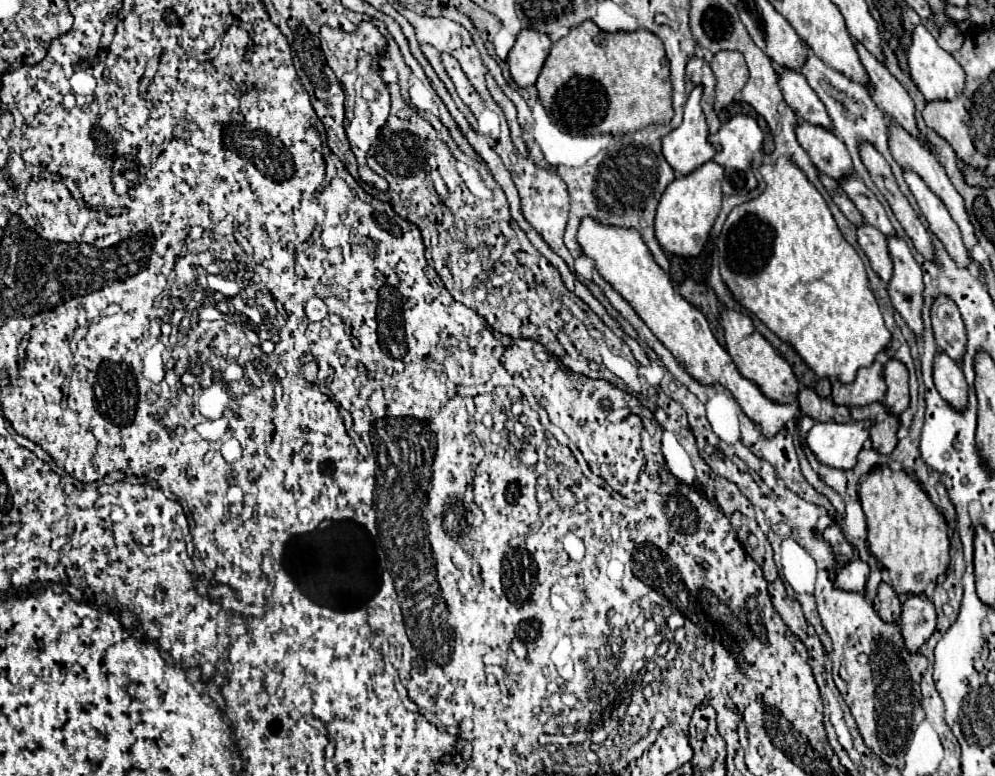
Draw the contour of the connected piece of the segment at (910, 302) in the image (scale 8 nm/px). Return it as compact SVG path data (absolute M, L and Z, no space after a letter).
M889 237L889 253L893 259L893 277L889 281L889 295L893 307L899 311L899 315L905 319L909 329L923 337L923 277L921 267L915 263L909 247L899 237Z

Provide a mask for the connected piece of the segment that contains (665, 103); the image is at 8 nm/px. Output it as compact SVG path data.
M585 21L573 27L567 37L561 37L549 51L549 57L537 79L539 97L549 111L553 123L571 135L595 135L595 133L631 133L653 123L669 123L673 117L671 89L669 89L669 61L661 39L647 31L601 31L593 21Z

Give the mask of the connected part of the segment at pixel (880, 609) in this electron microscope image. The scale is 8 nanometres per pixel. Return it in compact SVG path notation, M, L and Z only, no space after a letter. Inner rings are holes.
M881 583L879 585L879 593L877 593L877 599L875 599L875 607L877 607L877 613L879 613L879 617L883 621L899 621L899 617L901 617L899 597L893 591L893 587L887 585L887 583Z

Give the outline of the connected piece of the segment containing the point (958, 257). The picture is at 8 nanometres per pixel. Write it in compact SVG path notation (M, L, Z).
M905 169L903 177L905 177L905 183L909 185L913 197L917 199L917 205L919 205L923 217L927 219L929 229L941 239L941 243L947 247L949 255L957 261L957 265L967 267L969 255L967 255L967 249L963 245L961 231L957 229L957 223L951 219L943 201L925 185L925 181L917 173Z

